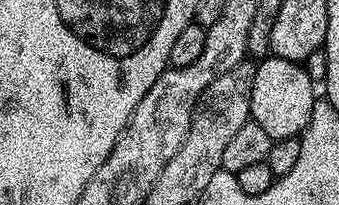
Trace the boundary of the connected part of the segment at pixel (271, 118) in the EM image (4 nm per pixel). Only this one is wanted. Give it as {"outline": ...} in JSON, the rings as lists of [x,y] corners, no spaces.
{"outline":[[[269,56],[256,66],[250,92],[250,118],[272,139],[299,138],[308,127],[310,112],[318,100],[317,87],[299,62]]]}

